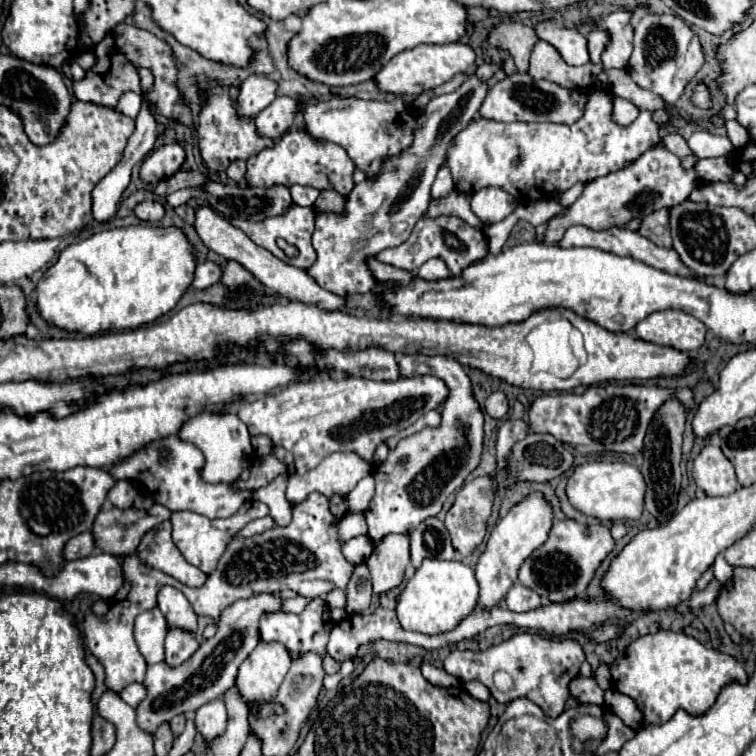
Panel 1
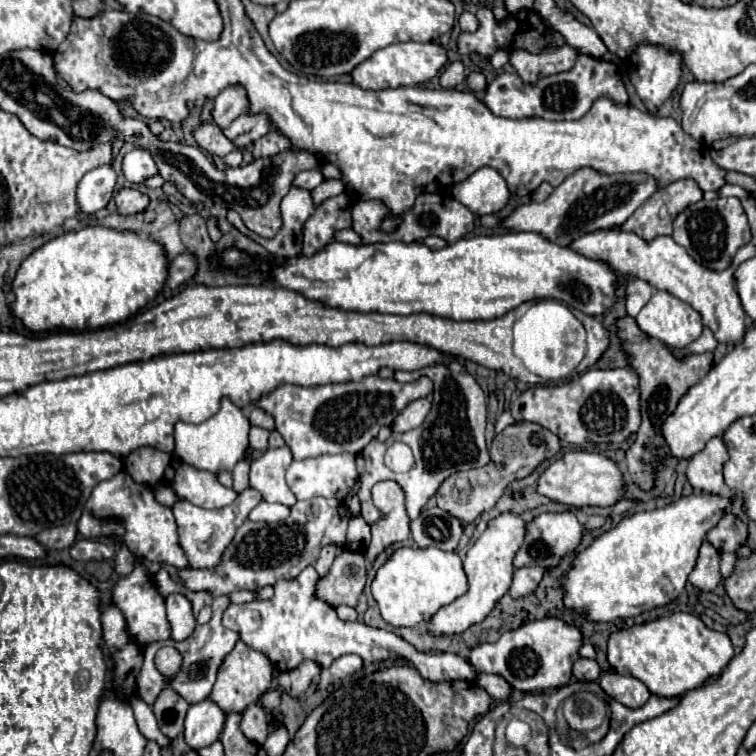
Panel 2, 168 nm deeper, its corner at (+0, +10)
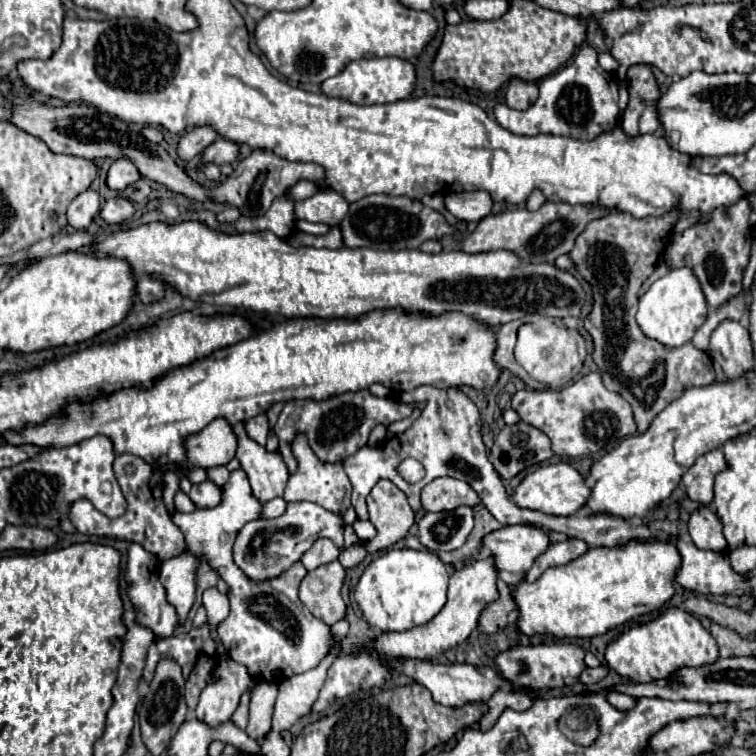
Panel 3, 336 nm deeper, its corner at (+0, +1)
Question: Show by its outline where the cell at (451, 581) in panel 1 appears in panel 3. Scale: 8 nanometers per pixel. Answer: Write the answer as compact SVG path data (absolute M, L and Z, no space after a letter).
M390 549L376 557L362 573L356 585L356 601L366 621L384 631L408 631L436 617L448 601L450 575L440 557L428 551Z

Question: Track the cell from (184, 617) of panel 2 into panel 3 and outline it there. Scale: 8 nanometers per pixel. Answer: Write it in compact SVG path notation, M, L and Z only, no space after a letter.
M190 553L168 559L160 565L160 583L166 589L168 603L176 609L178 623L184 623L194 603L194 573L198 559Z

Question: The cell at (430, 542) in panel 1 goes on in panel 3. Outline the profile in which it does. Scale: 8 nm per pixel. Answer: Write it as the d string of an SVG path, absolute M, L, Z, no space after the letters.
M460 507L454 511L426 513L418 521L418 537L426 551L438 555L442 551L454 551L464 545L474 525L472 509Z

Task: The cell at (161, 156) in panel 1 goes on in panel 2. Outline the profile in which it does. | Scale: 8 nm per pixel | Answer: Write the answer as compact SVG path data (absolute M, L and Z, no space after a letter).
M132 150L122 158L122 174L128 182L140 184L144 178L158 174L152 156L146 150Z

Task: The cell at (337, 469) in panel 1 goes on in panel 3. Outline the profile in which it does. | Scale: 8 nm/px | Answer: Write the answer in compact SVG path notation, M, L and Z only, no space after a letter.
M296 437L296 441L292 443L292 451L296 453L298 459L298 471L294 475L290 475L288 483L286 483L286 493L284 493L284 501L292 503L292 501L312 501L332 513L344 513L350 507L350 495L352 495L352 483L348 479L348 475L344 473L342 463L330 465L330 463L322 463L312 449L308 449L308 443L304 441L304 437Z

